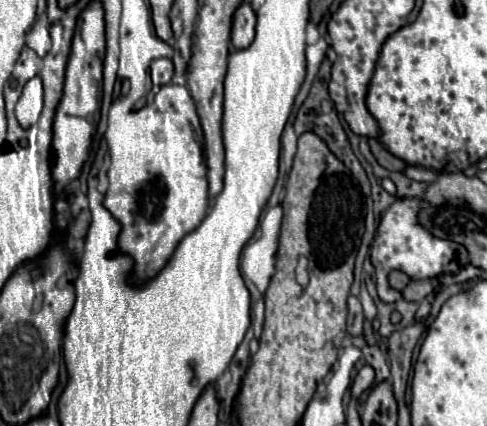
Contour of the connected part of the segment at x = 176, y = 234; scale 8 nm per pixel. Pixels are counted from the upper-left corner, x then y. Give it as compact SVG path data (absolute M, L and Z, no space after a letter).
M164 85L146 107L132 111L120 121L112 123L106 131L106 141L110 151L110 169L104 207L120 221L122 233L118 247L136 261L132 279L142 283L154 277L166 265L180 239L196 229L196 225L200 225L200 221L206 217L210 203L208 167L204 161L204 133L188 89L182 85Z

